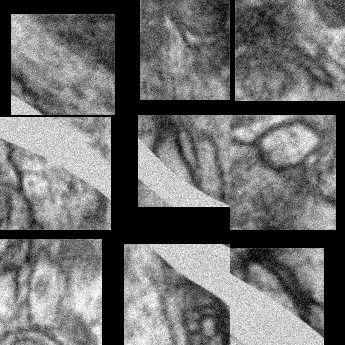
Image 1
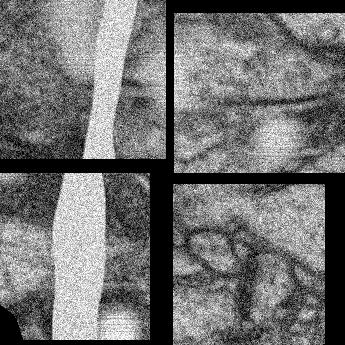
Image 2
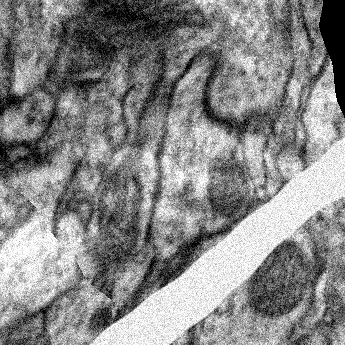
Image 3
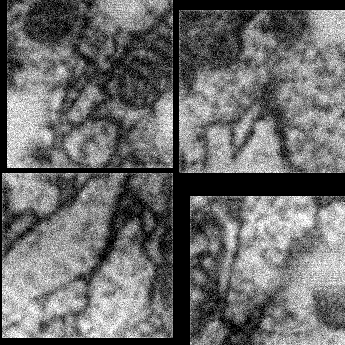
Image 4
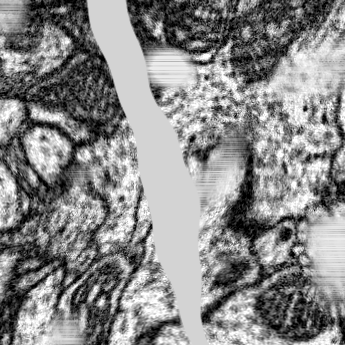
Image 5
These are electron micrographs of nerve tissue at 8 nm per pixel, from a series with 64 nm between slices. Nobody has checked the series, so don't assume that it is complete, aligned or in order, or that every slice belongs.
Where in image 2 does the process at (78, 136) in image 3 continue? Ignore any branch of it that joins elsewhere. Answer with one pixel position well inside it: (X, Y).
(206, 192)

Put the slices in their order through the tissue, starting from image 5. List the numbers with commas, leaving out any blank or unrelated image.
5, 1, 4, 2, 3

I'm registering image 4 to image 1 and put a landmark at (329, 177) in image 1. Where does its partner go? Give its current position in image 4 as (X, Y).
(48, 189)

